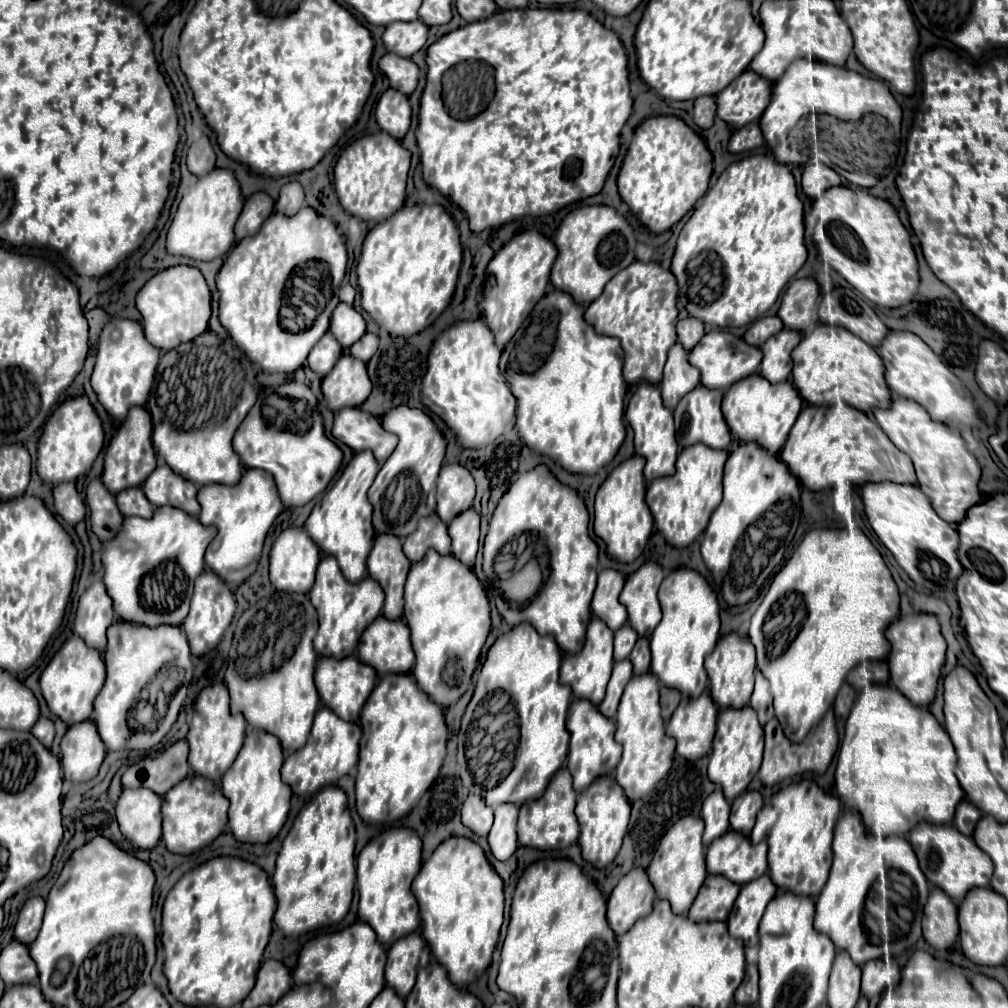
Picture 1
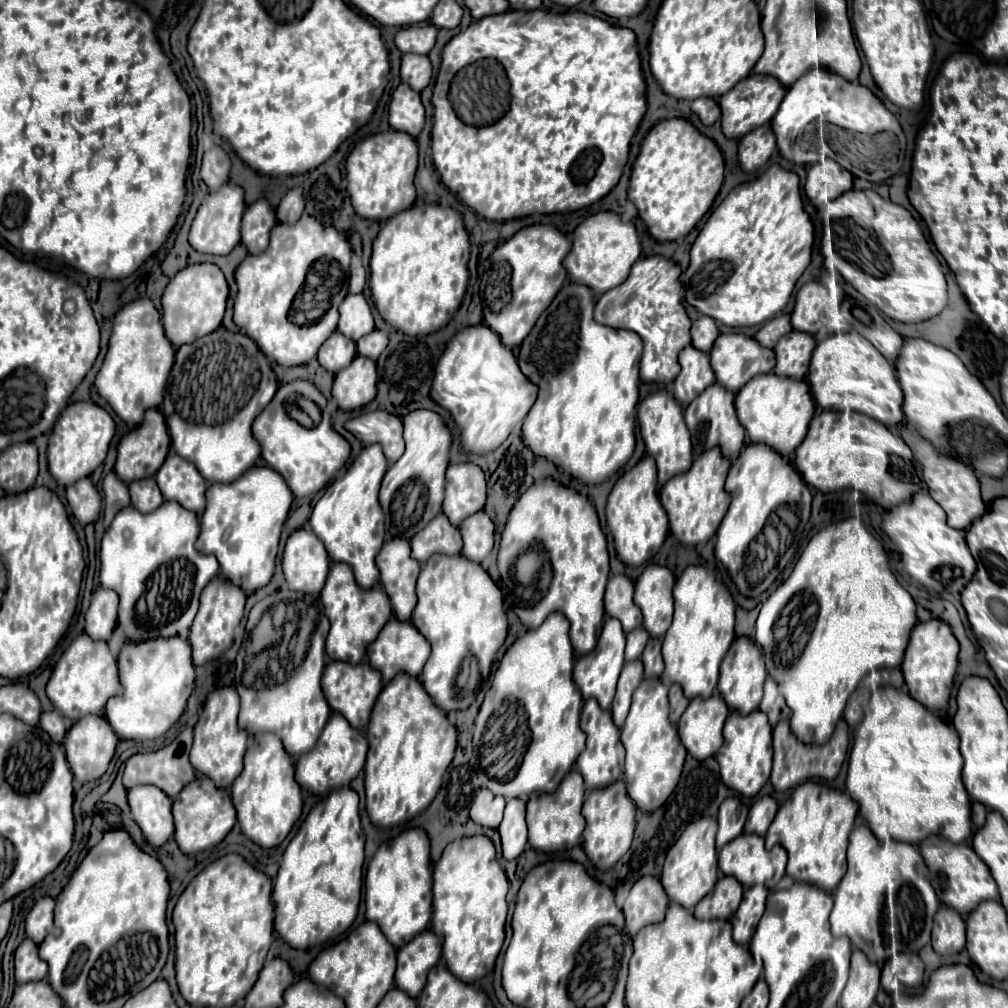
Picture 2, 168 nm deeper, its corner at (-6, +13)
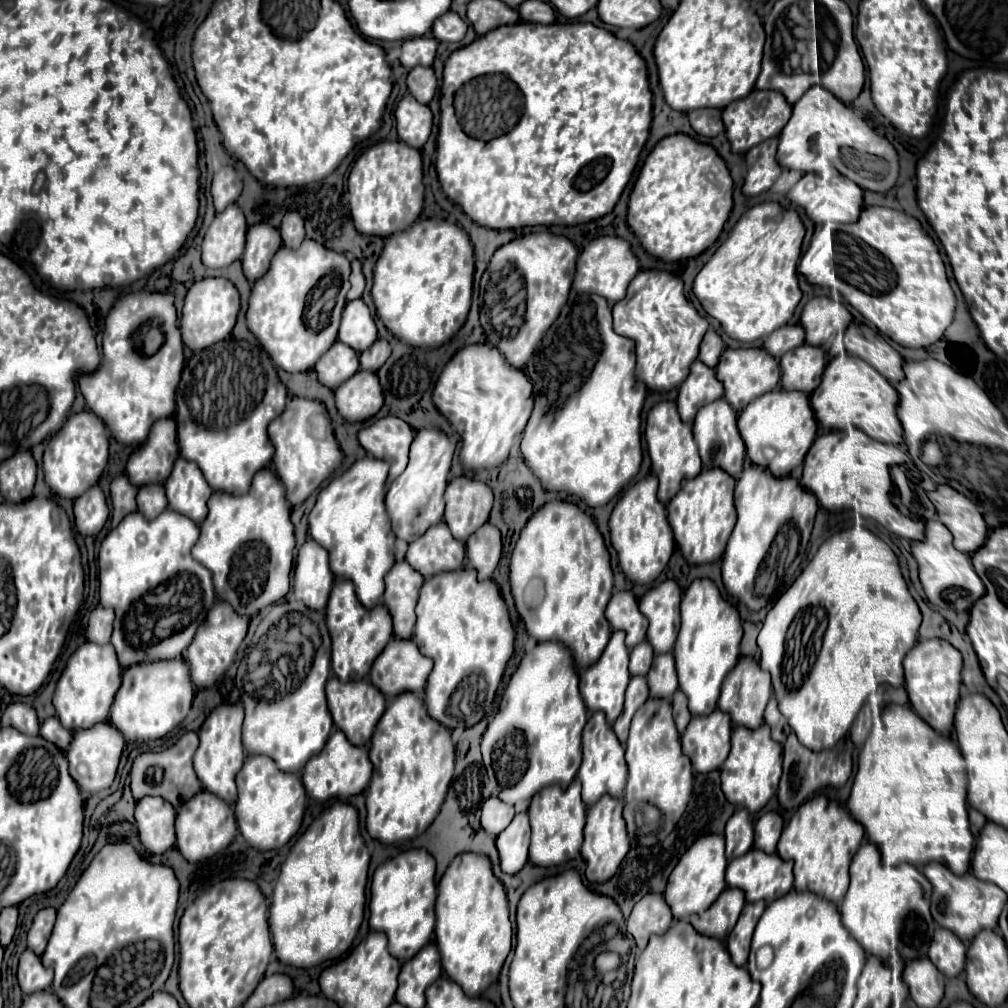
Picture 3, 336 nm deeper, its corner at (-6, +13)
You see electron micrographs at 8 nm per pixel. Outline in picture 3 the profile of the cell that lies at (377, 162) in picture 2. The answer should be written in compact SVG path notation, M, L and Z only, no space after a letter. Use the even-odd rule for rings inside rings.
M382 141L368 147L354 163L348 177L350 213L356 229L364 235L386 237L408 229L422 211L422 157L404 141Z

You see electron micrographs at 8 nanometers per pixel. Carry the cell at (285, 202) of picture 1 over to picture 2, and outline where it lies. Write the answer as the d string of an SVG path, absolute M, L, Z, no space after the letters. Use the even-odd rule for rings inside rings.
M294 187L288 191L288 195L282 199L282 203L276 209L276 219L278 223L296 223L302 217L304 211L304 201L302 201L302 189Z

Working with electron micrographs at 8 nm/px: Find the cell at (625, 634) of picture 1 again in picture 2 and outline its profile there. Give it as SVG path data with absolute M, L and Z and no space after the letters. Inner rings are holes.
M634 629L634 633L628 633L626 635L626 661L640 659L648 639L650 635L646 633L646 629Z

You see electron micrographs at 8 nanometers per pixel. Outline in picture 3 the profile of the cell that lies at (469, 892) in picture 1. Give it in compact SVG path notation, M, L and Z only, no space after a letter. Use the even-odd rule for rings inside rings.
M460 853L452 859L438 883L434 935L444 971L466 995L476 997L498 979L502 963L510 953L512 923L504 885L494 875L488 855Z

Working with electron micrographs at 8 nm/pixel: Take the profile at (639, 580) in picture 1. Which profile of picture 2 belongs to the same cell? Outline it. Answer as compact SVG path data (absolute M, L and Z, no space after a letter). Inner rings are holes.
M648 565L636 581L634 603L642 609L644 629L650 633L650 637L664 637L672 625L674 583L674 573L662 565Z

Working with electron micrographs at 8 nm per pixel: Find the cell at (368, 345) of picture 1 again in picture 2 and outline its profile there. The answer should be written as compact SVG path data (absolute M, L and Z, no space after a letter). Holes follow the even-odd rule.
M374 329L366 337L362 337L356 345L358 345L358 355L368 357L368 359L378 359L380 353L388 345L388 335L384 331L380 331L380 329Z

